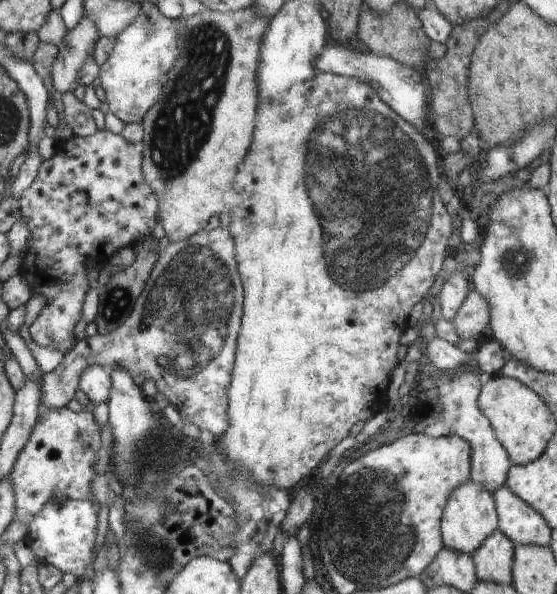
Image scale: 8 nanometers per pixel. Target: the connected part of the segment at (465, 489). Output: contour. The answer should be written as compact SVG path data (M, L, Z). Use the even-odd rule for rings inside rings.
M469 479L469 482L457 486L451 492L445 505L440 524L443 548L451 548L455 552L463 552L463 554L472 556L474 552L477 552L477 548L483 544L483 541L495 532L497 527L498 514L493 495L485 490L483 484L475 484Z

